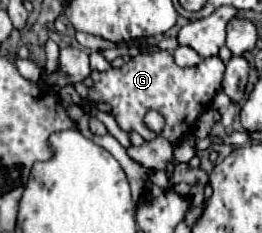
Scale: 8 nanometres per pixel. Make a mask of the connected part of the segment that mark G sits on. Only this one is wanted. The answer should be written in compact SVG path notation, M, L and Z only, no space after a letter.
M166 50L156 54L136 54L120 68L108 68L104 72L92 70L90 78L94 84L88 88L88 98L94 104L106 102L112 108L110 114L116 118L118 126L124 132L136 130L144 140L154 140L154 134L144 126L142 118L148 110L158 110L166 120L162 136L172 144L180 144L184 138L194 134L196 120L220 90L222 74L224 62L218 56L204 58L198 66L192 68L180 68Z

